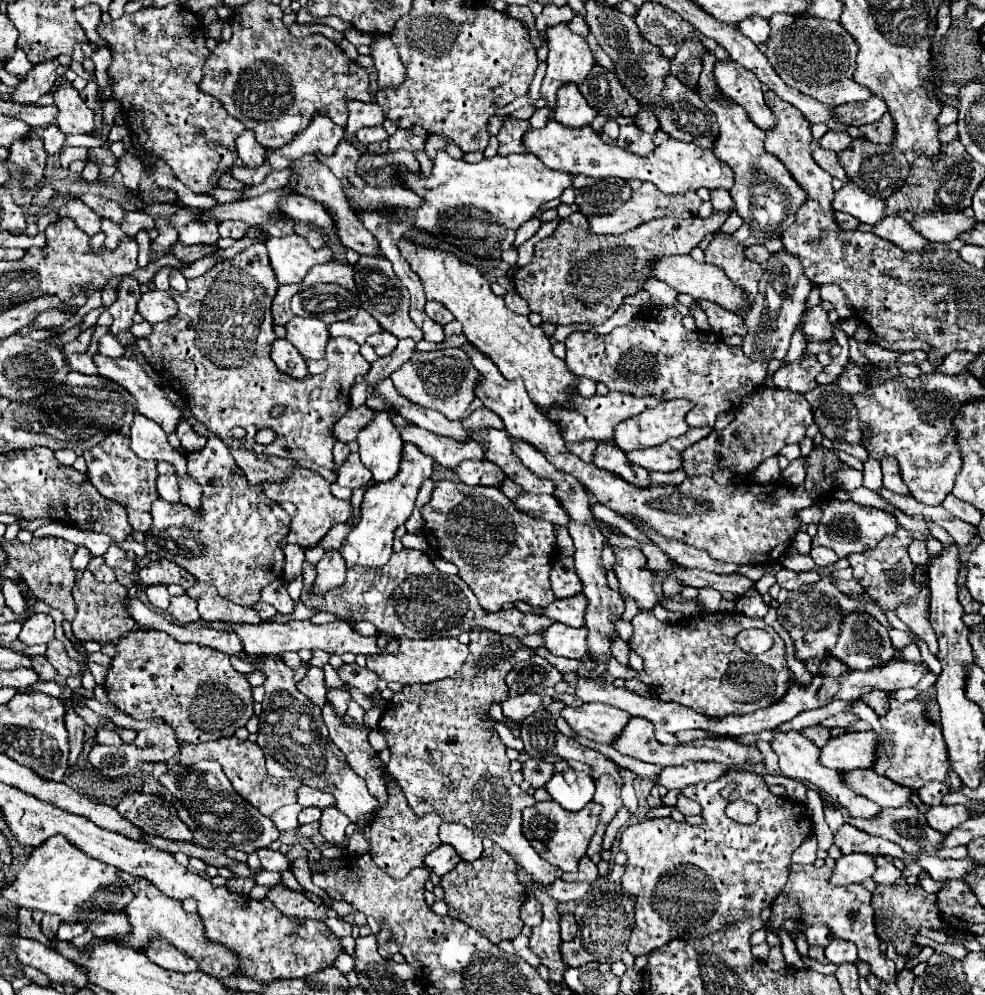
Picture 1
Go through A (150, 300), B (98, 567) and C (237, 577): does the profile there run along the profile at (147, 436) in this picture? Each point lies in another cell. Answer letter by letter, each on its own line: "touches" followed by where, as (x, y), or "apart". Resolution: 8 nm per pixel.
A: apart
B: apart
C: touches (186, 465)

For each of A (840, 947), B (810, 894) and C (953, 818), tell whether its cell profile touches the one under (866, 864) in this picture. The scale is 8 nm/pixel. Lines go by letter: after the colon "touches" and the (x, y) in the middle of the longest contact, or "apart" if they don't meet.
A: apart
B: touches (841, 885)
C: apart

